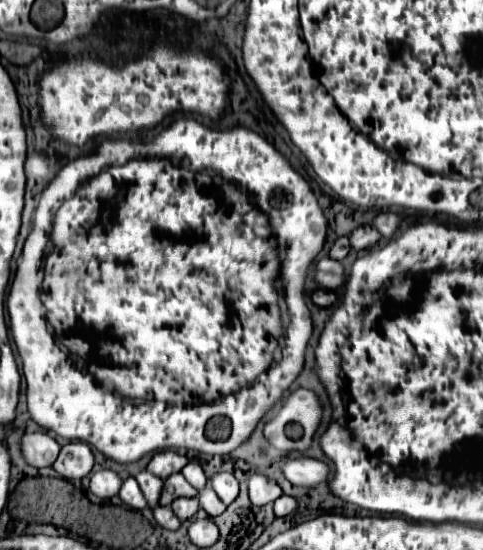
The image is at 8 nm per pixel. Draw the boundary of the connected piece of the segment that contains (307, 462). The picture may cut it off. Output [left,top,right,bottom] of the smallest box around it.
[283,458,329,488]

